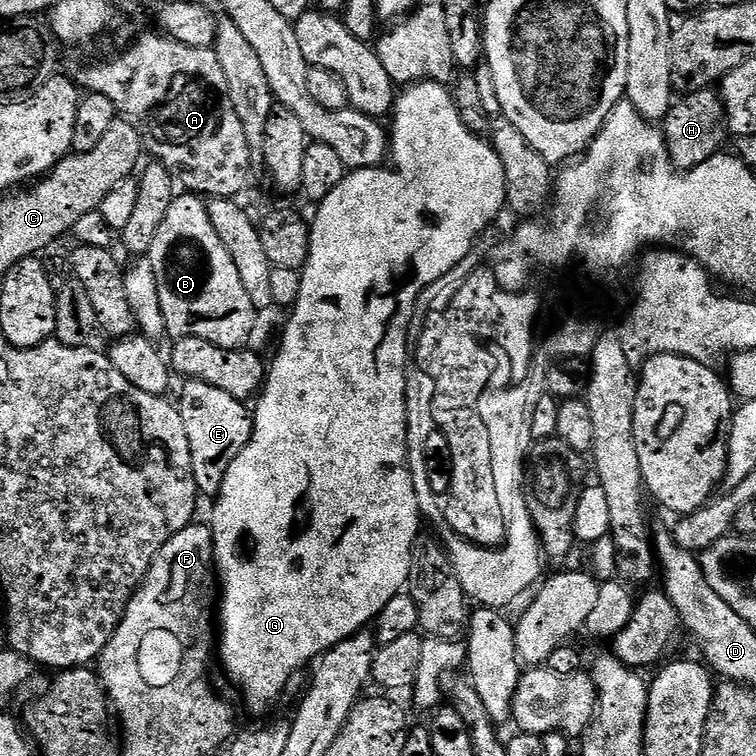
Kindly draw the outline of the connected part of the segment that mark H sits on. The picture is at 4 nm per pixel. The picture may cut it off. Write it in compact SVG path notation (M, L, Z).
M703 88L681 95L664 117L662 131L673 168L687 170L714 158L725 147L724 139L730 136L721 93L712 88Z

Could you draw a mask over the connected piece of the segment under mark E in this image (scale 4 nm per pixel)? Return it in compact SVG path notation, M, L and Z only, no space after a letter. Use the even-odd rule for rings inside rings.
M185 379L183 384L178 407L182 426L186 426L186 439L190 442L190 462L196 491L201 497L215 498L220 495L220 487L226 478L226 470L230 470L230 462L234 462L234 458L238 458L238 454L242 454L242 450L250 442L254 416L245 401L226 394L226 390L218 390L218 386L210 386L210 382Z

